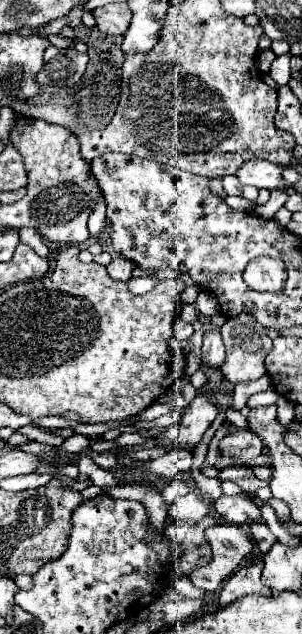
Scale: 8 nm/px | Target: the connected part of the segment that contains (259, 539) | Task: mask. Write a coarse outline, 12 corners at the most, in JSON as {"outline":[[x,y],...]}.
{"outline":[[252,522],[250,530],[262,554],[277,541],[266,524]]}

